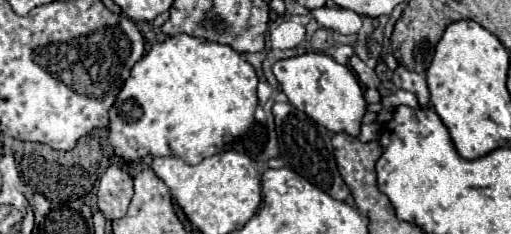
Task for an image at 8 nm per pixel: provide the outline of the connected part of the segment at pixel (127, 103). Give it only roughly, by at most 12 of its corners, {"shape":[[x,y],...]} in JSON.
{"shape":[[155,42],[109,110],[121,160],[199,164],[243,136],[257,74],[233,48]]}

